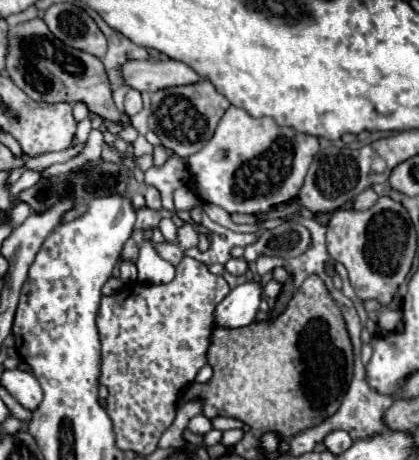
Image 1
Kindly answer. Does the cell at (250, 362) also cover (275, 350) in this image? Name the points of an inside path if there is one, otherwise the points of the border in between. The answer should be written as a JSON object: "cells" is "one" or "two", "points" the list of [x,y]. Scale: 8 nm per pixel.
{"cells":"one","points":[[263,354]]}

